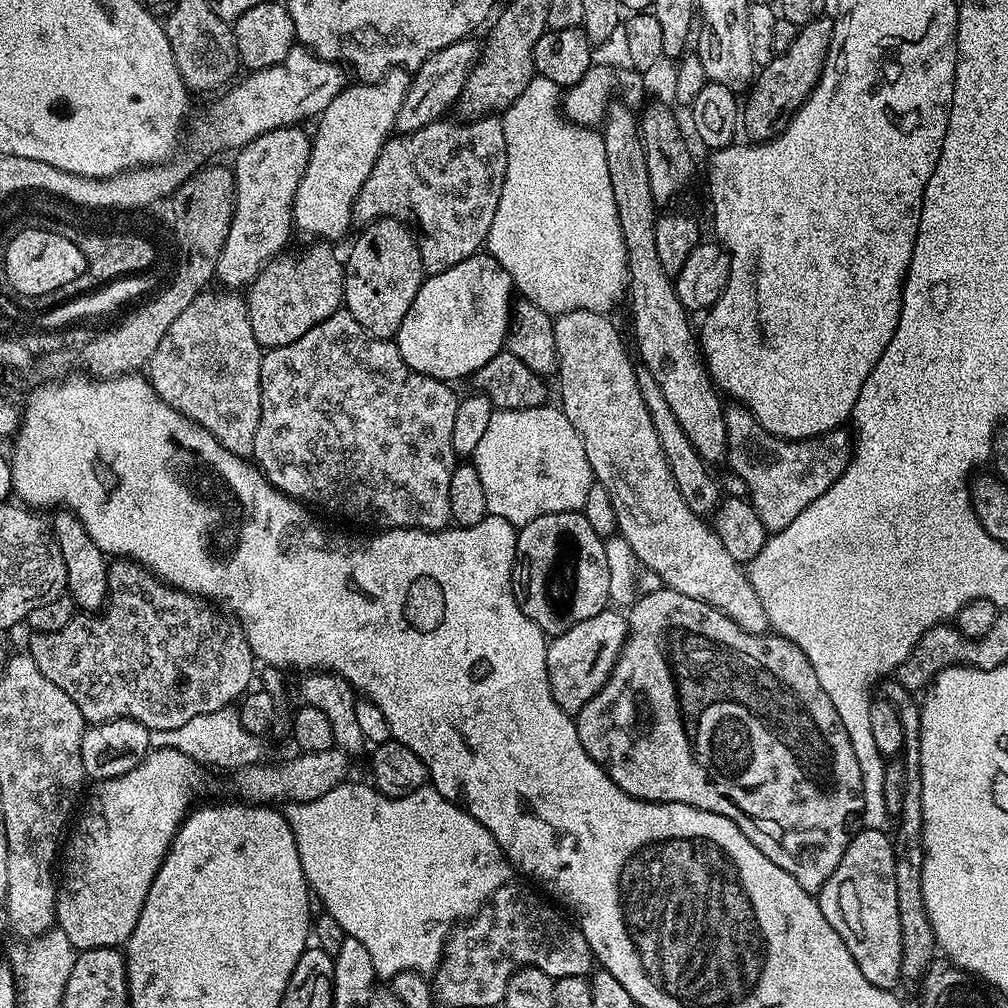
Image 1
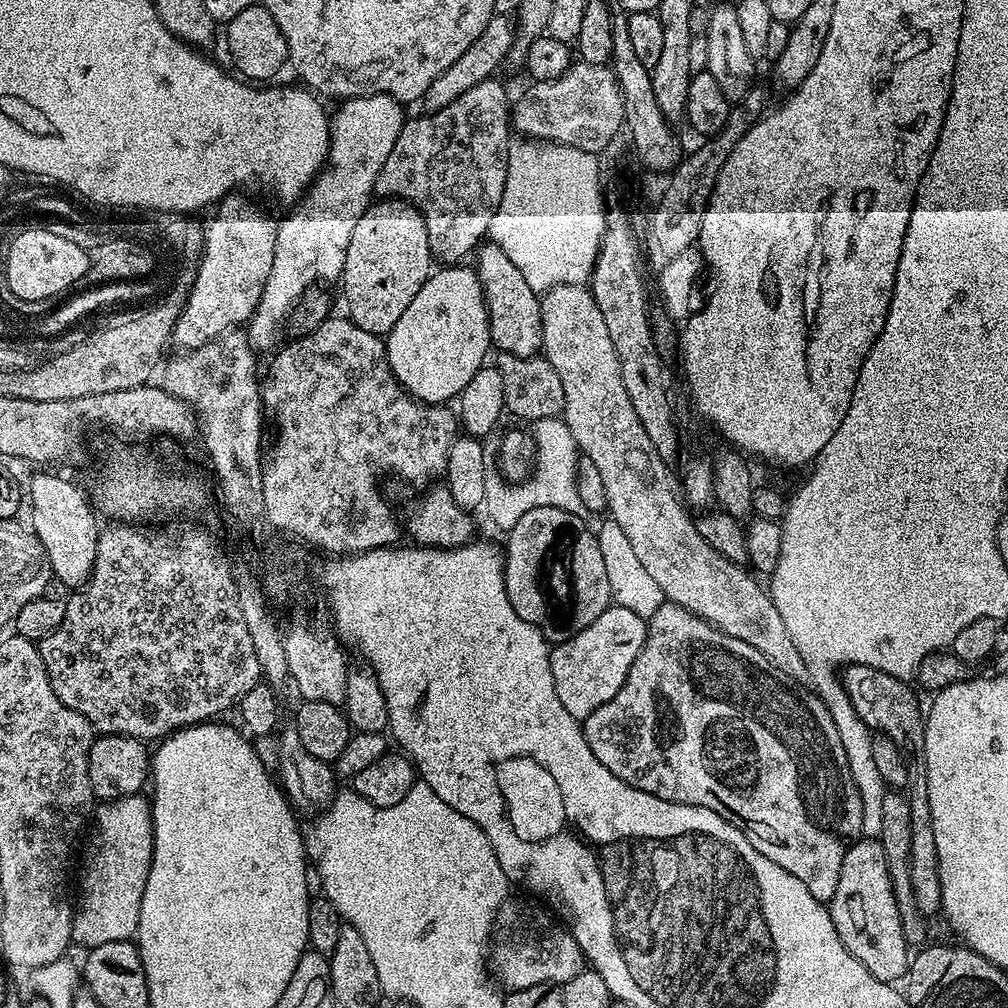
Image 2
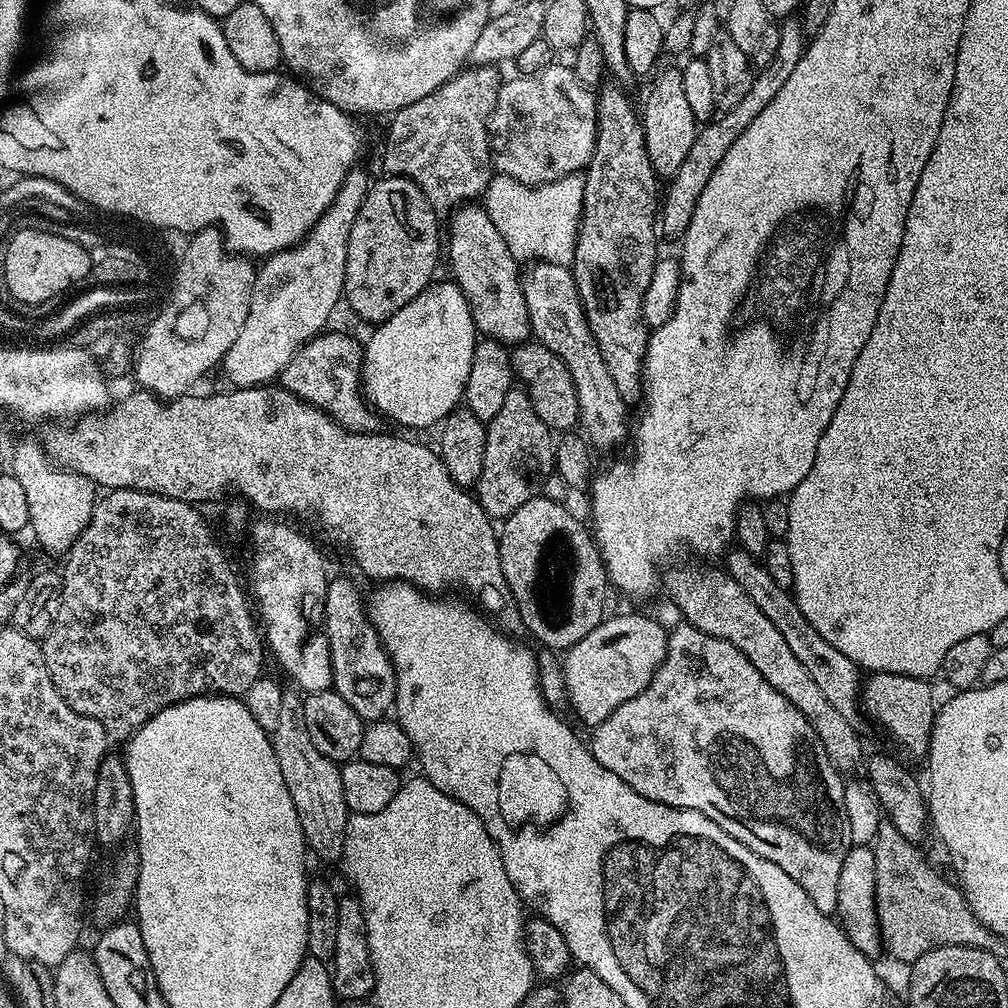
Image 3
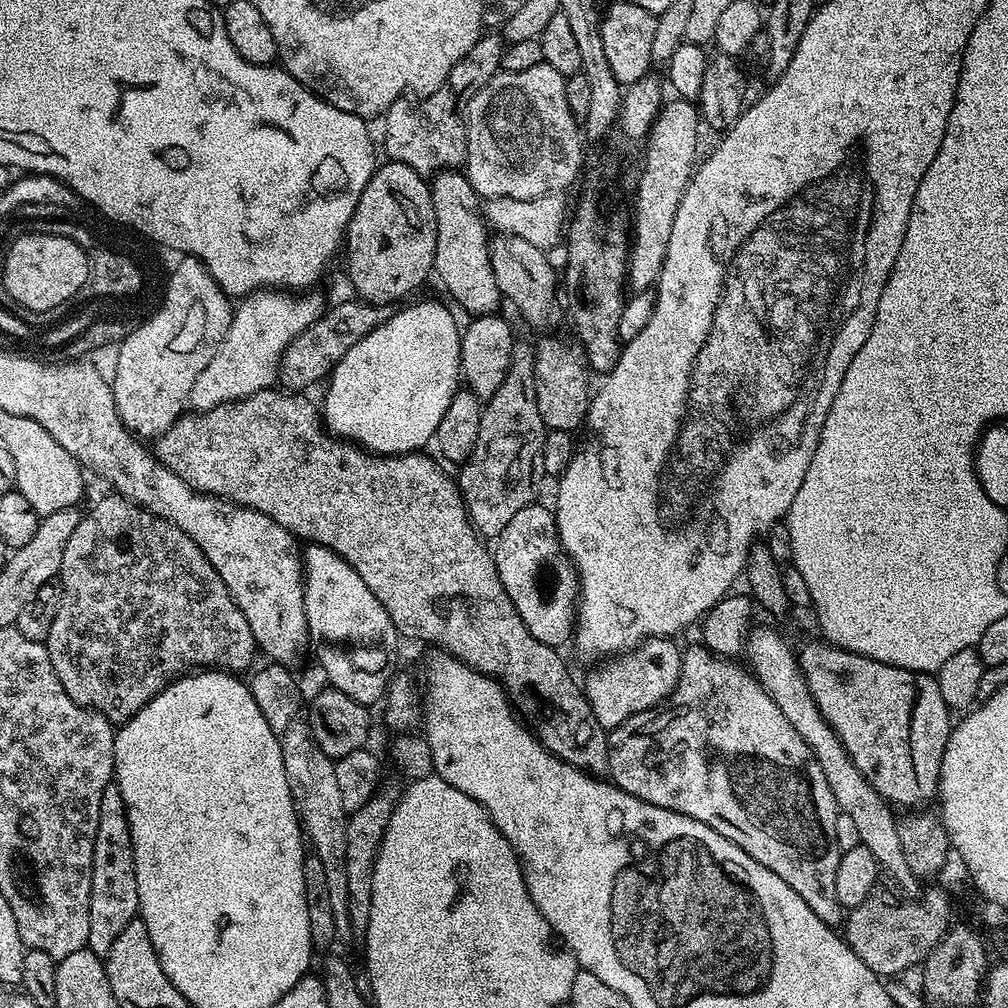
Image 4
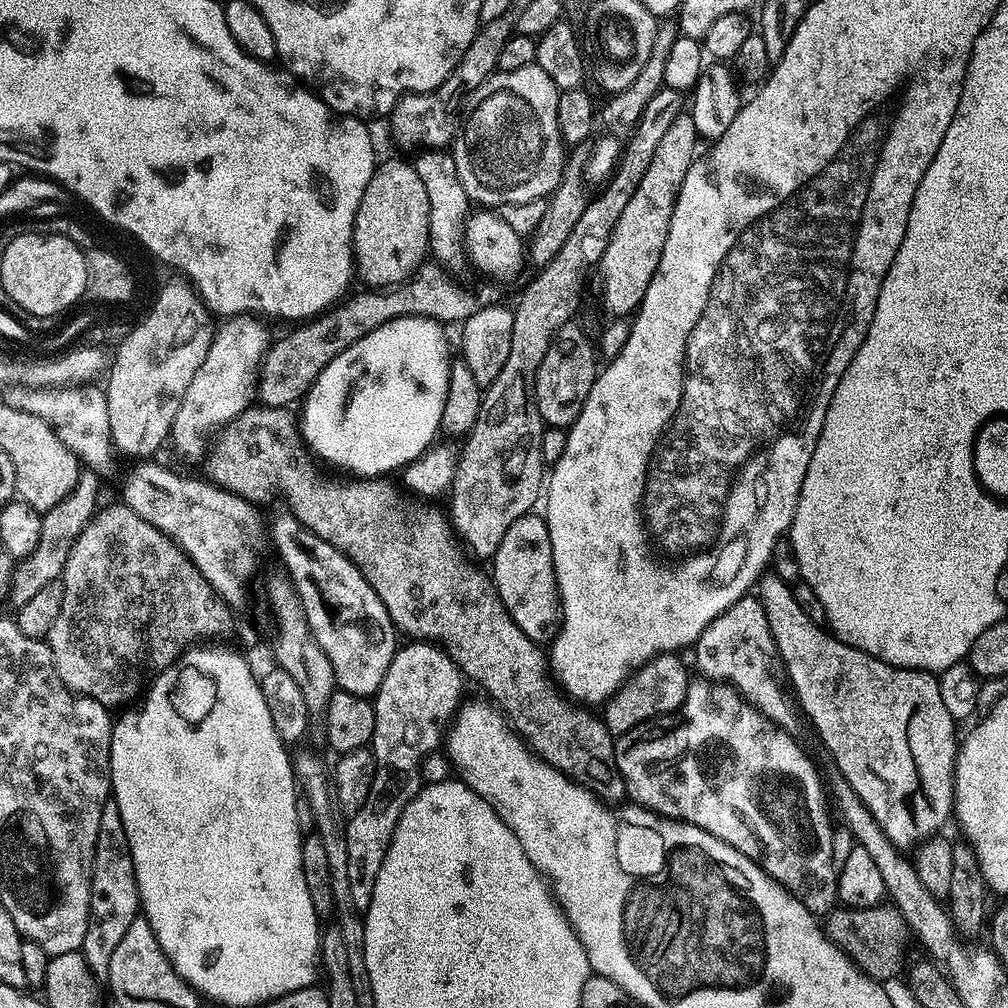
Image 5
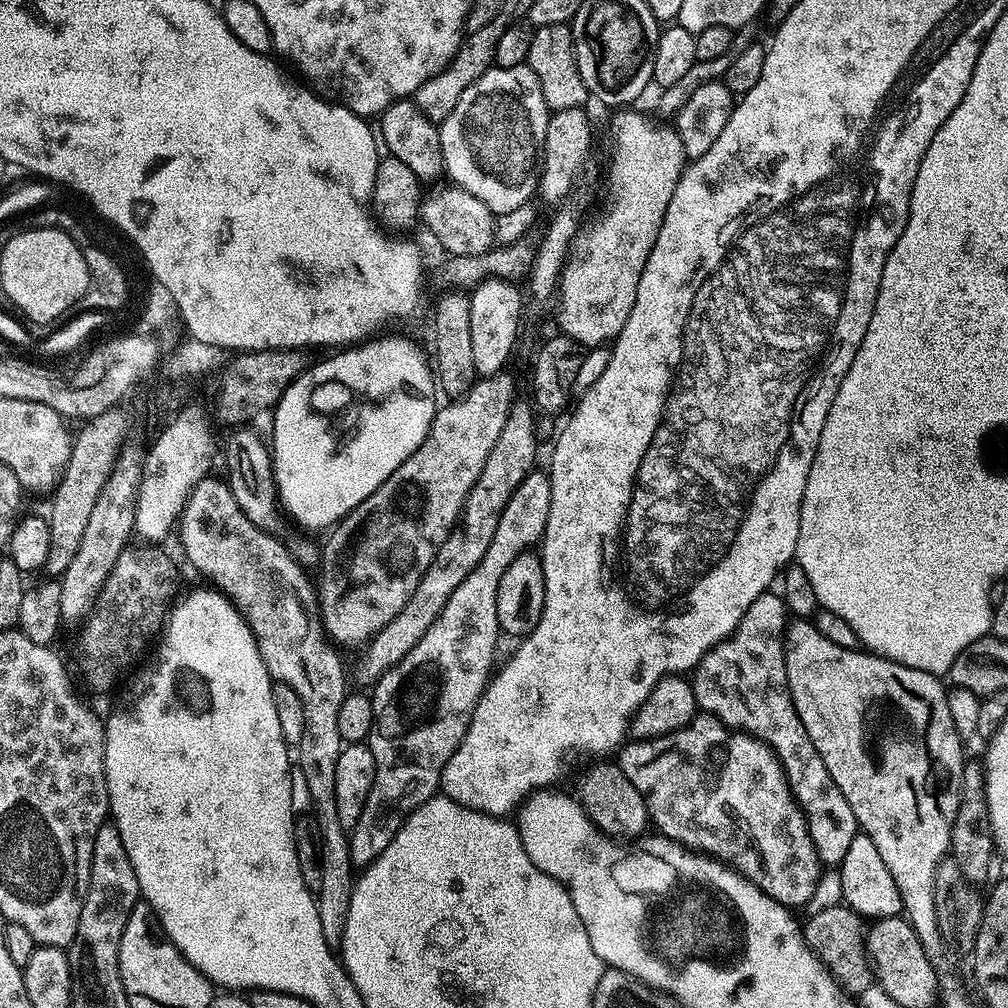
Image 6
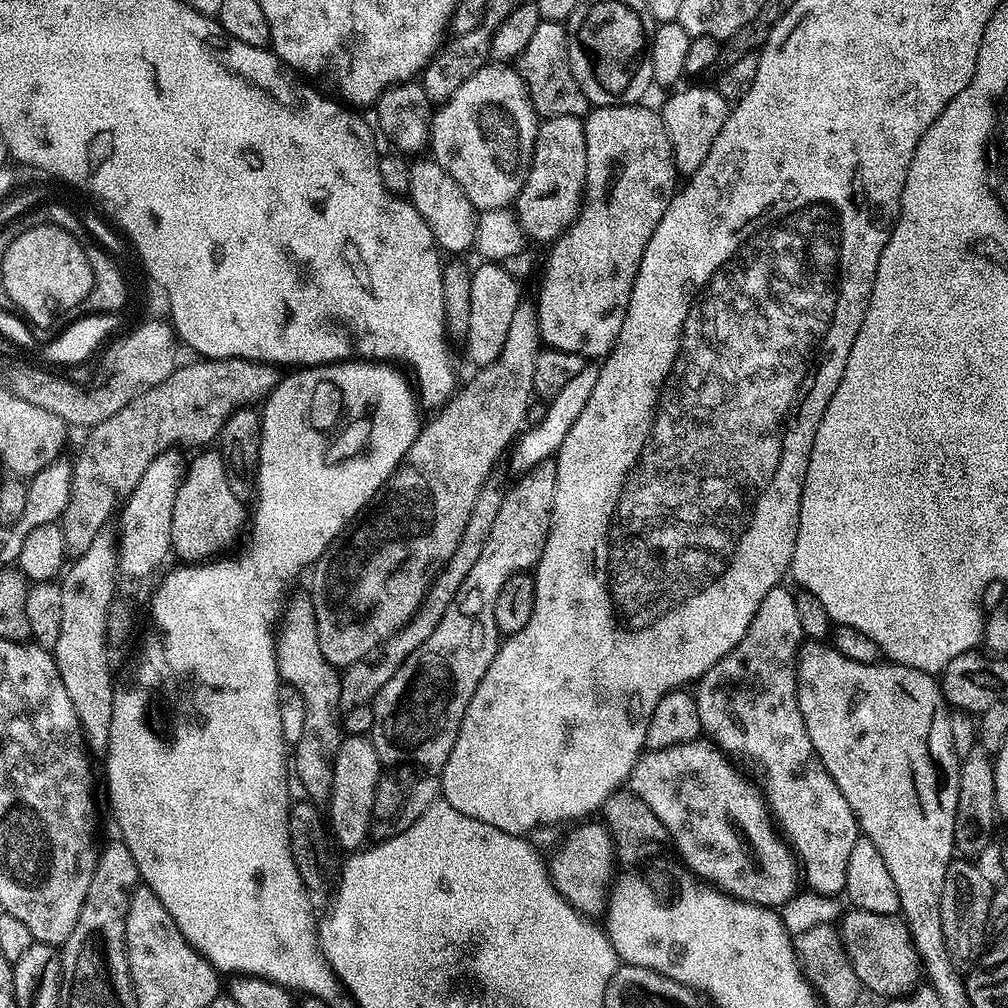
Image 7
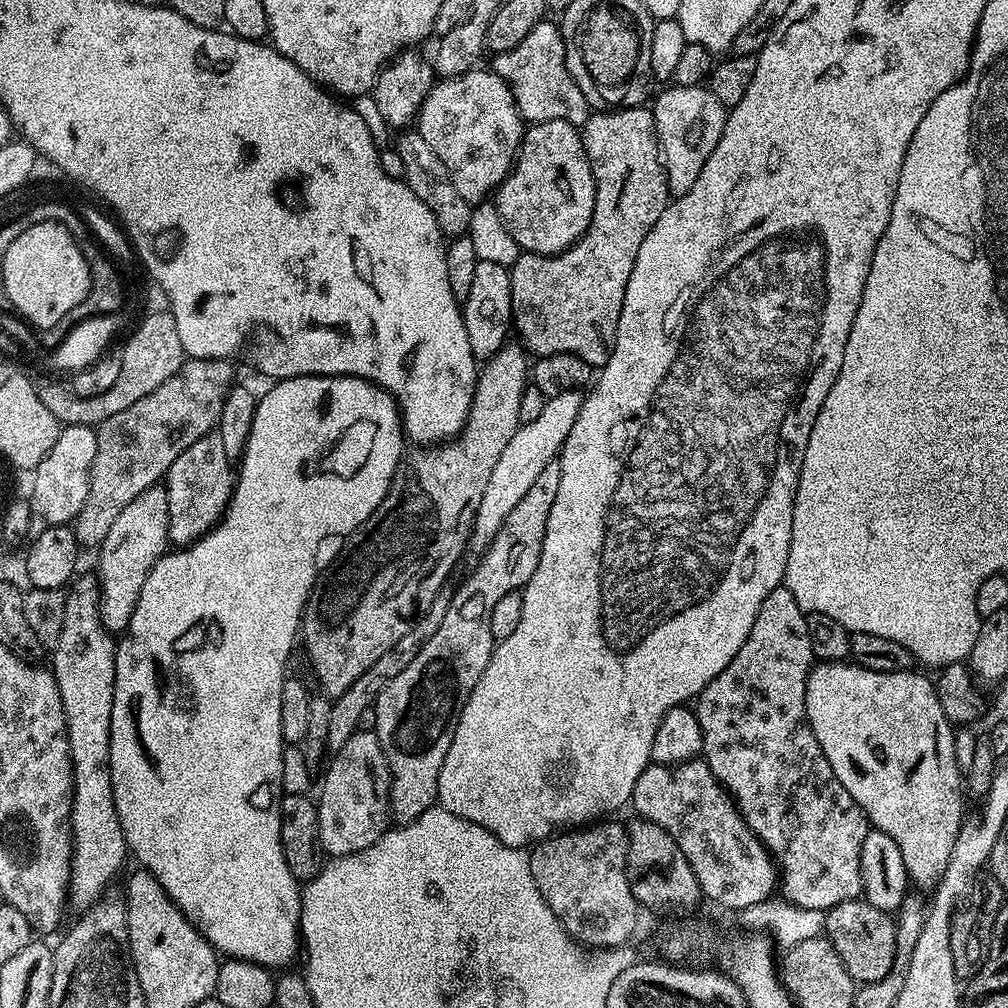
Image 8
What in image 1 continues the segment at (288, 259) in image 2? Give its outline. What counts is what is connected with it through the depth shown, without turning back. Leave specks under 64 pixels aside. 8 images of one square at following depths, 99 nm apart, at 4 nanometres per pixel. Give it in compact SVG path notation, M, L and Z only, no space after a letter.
M391 68L380 80L371 82L352 82L334 98L334 102L330 102L330 106L326 106L326 110L320 113L316 124L316 136L311 137L312 149L310 150L310 158L306 162L306 174L302 178L302 182L298 182L298 194L294 194L294 206L292 207L292 222L297 233L305 232L308 236L317 236L315 239L320 242L333 242L332 240L340 240L348 232L348 227L353 227L352 207L358 198L358 190L362 190L362 184L366 182L366 178L370 178L370 170L374 170L374 162L378 162L378 154L382 154L384 144L388 141L389 136L393 135L396 127L396 119L398 118L398 110L402 110L402 102L408 93L408 85L410 76L403 68Z

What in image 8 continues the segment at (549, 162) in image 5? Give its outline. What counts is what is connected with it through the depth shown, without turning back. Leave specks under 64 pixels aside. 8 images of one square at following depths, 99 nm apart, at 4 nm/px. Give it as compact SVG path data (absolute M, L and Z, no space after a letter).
M477 66L461 76L441 79L424 97L418 117L418 131L442 162L454 190L473 206L507 178L526 131L508 83L496 72L482 69Z

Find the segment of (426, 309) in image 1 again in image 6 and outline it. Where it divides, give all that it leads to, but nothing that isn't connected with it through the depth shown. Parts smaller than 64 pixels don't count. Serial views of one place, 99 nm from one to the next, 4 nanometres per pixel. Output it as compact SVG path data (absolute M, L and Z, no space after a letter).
M384 336L381 340L376 339L372 338L367 342L345 347L337 351L340 352L337 356L332 356L329 360L314 365L313 368L312 365L305 367L302 375L284 391L274 409L276 417L272 420L272 440L270 439L272 473L276 476L276 487L283 509L287 513L289 511L304 528L331 529L349 512L355 510L363 500L370 498L370 494L374 494L374 490L378 490L378 486L382 486L382 482L386 482L386 478L390 478L390 474L394 474L394 470L398 470L398 466L402 466L402 462L406 462L406 458L410 458L410 454L414 454L418 446L422 446L432 425L432 419L436 417L438 403L436 404L435 398L432 397L432 391L435 393L438 385L437 378L430 367L429 357L427 355L424 357L423 350L414 341L407 340L404 336Z

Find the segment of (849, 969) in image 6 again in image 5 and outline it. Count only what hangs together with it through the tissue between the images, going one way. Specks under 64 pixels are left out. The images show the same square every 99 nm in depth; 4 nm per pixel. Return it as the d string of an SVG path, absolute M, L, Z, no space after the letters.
M877 906L875 908L833 907L827 913L822 927L824 935L838 945L861 972L872 980L893 979L900 968L900 955L904 952L904 932L906 925L895 906Z

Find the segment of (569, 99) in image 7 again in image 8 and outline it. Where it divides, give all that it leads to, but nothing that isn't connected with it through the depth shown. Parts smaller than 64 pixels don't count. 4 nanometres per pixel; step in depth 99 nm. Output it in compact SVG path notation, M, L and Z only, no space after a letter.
M541 20L526 38L522 38L522 42L518 42L518 46L514 46L514 50L495 53L490 68L508 83L520 117L529 125L561 120L583 126L589 118L590 105L566 66L566 46L560 25L551 24L550 20Z

